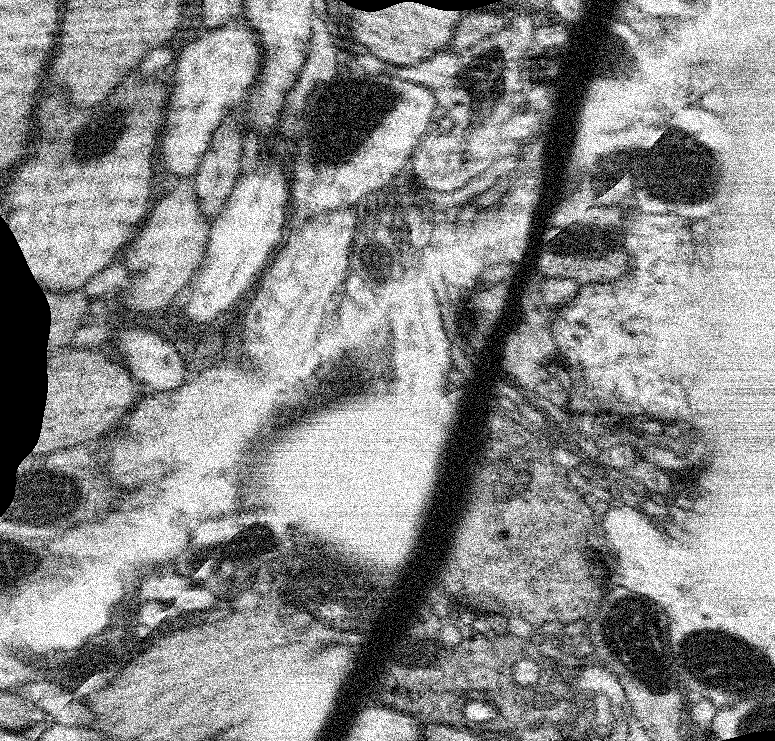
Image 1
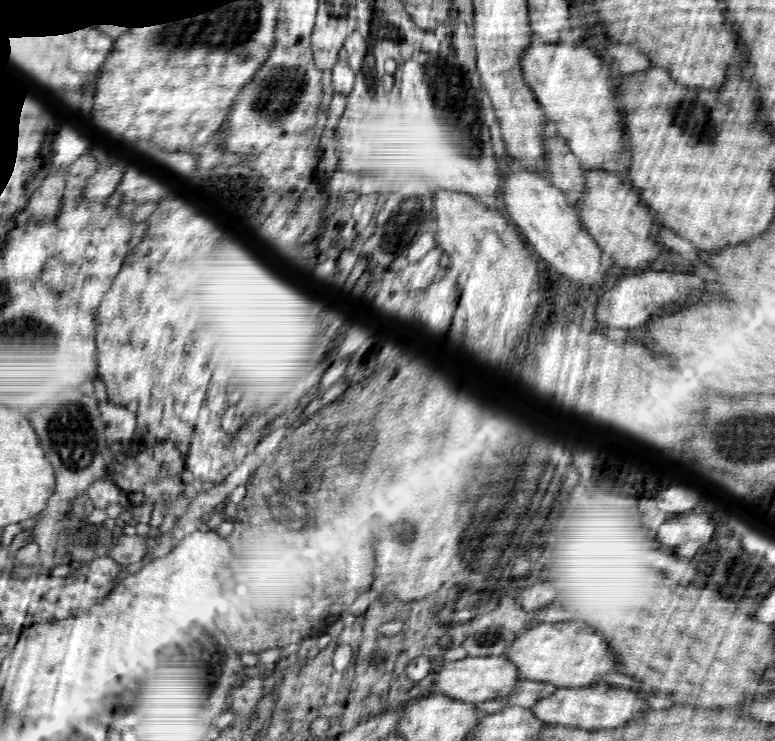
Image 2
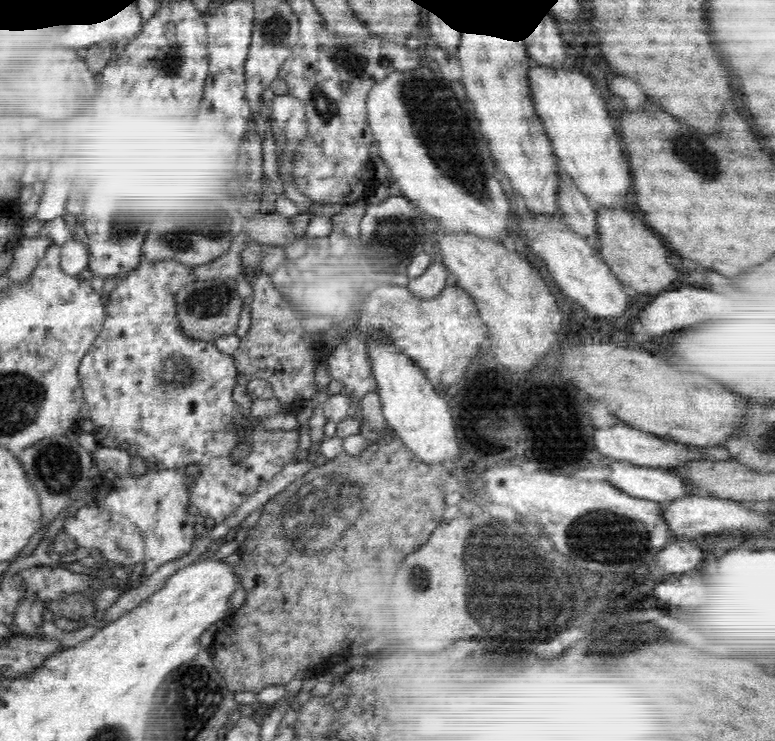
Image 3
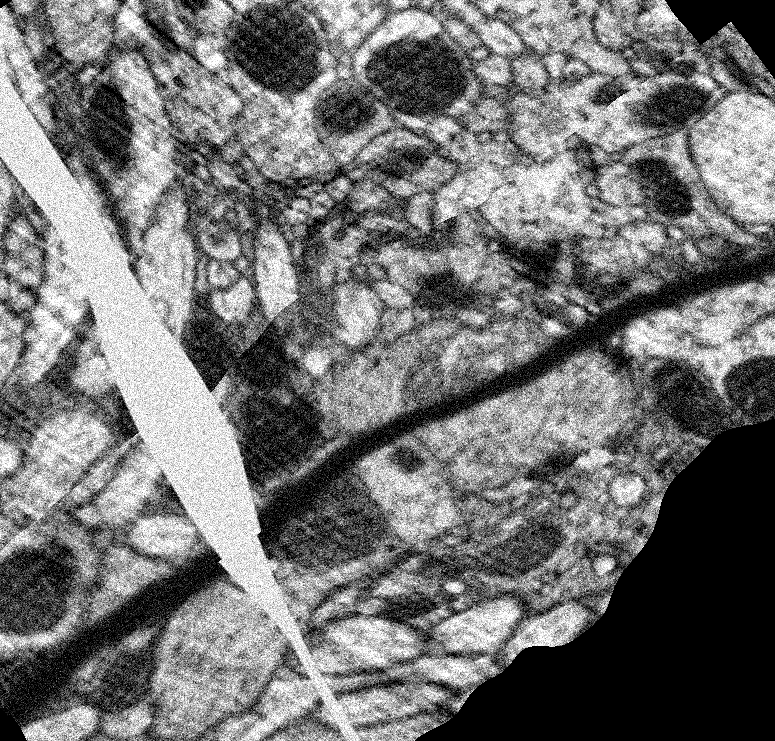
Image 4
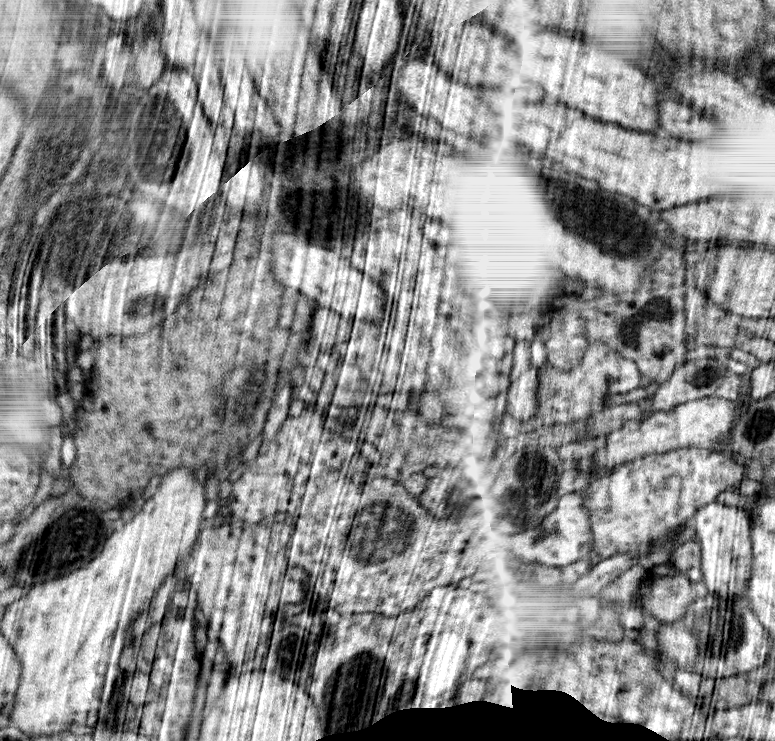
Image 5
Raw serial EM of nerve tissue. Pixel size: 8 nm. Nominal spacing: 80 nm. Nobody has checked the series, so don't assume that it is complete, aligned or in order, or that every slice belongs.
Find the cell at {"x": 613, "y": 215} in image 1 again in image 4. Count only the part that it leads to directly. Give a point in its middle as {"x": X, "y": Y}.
{"x": 395, "y": 139}

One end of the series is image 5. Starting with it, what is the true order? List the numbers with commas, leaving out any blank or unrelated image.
5, 3, 2, 1, 4

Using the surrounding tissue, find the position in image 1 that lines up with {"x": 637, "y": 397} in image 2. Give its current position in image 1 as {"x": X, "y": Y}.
{"x": 148, "y": 443}

